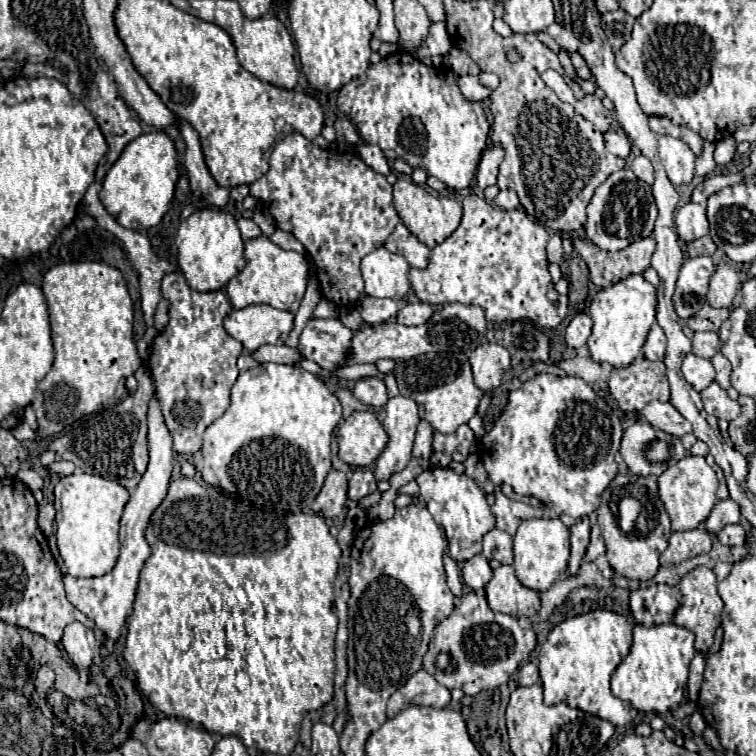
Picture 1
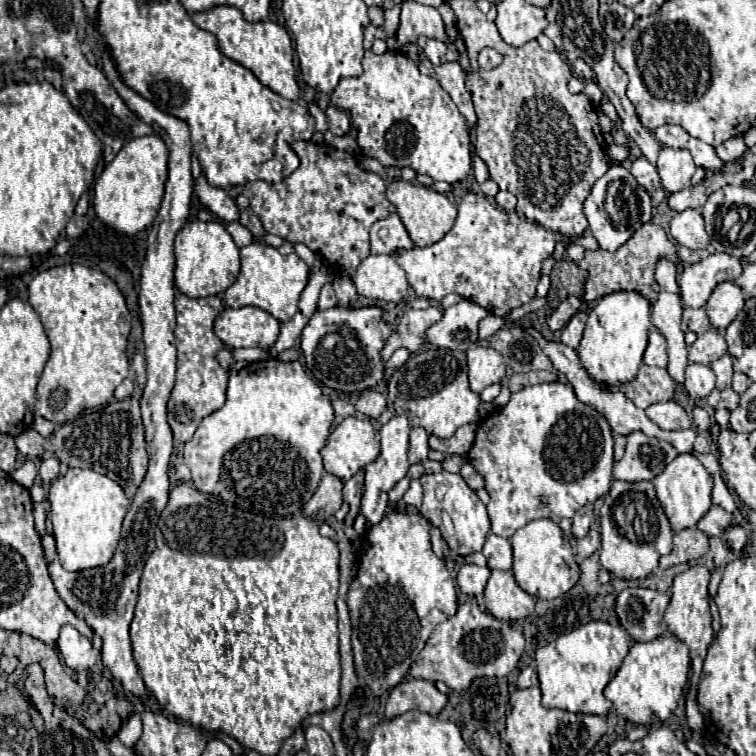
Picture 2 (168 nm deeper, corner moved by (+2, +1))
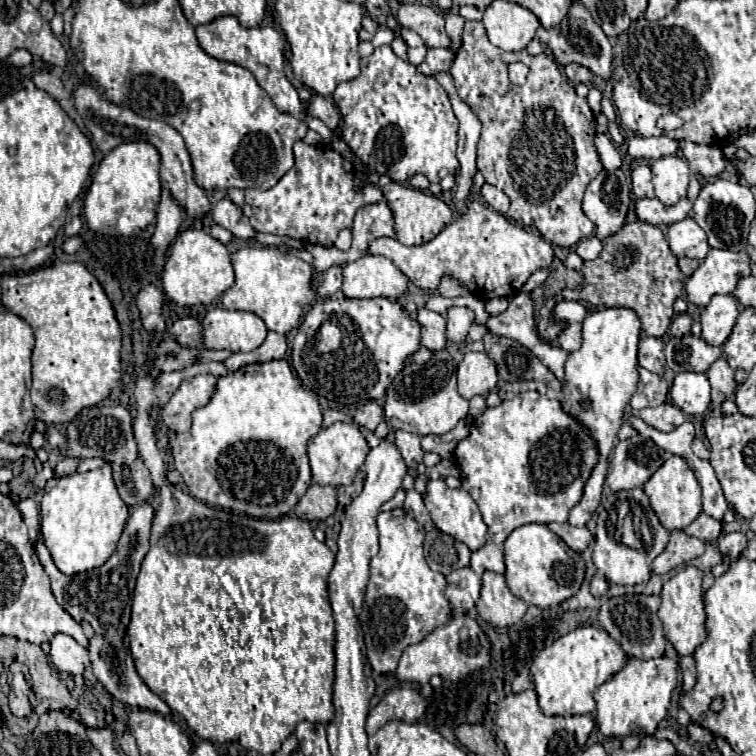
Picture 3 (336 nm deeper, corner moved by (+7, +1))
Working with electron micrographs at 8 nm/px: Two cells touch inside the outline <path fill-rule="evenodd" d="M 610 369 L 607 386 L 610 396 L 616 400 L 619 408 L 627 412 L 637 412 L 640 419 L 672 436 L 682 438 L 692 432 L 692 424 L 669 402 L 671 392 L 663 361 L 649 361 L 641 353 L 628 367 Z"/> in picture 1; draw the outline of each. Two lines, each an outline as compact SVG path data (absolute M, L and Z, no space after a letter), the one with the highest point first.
M641 353L628 367L610 369L610 396L624 411L638 413L651 401L669 402L671 392L663 361L649 361Z
M651 401L638 412L638 417L655 429L680 438L693 430L692 424L670 402Z

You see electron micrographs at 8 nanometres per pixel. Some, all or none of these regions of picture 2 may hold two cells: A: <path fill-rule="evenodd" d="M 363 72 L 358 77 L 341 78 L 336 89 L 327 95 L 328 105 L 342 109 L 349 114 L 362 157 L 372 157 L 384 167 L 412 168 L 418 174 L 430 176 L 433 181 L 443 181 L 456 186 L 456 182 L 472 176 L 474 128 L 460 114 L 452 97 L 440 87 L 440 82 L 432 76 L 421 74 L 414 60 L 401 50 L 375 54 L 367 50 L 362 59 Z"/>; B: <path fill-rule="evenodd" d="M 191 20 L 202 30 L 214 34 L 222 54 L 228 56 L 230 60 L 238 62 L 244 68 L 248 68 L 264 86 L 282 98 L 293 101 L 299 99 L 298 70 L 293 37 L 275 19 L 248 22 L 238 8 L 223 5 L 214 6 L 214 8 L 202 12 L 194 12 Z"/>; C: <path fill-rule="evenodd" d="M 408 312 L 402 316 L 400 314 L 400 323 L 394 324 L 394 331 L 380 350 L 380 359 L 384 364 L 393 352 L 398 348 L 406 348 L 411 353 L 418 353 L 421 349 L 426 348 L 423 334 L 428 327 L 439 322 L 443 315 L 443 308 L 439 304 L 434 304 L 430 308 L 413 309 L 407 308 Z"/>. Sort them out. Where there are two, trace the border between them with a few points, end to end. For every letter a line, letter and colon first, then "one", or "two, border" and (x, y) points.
A: one
B: one
C: one

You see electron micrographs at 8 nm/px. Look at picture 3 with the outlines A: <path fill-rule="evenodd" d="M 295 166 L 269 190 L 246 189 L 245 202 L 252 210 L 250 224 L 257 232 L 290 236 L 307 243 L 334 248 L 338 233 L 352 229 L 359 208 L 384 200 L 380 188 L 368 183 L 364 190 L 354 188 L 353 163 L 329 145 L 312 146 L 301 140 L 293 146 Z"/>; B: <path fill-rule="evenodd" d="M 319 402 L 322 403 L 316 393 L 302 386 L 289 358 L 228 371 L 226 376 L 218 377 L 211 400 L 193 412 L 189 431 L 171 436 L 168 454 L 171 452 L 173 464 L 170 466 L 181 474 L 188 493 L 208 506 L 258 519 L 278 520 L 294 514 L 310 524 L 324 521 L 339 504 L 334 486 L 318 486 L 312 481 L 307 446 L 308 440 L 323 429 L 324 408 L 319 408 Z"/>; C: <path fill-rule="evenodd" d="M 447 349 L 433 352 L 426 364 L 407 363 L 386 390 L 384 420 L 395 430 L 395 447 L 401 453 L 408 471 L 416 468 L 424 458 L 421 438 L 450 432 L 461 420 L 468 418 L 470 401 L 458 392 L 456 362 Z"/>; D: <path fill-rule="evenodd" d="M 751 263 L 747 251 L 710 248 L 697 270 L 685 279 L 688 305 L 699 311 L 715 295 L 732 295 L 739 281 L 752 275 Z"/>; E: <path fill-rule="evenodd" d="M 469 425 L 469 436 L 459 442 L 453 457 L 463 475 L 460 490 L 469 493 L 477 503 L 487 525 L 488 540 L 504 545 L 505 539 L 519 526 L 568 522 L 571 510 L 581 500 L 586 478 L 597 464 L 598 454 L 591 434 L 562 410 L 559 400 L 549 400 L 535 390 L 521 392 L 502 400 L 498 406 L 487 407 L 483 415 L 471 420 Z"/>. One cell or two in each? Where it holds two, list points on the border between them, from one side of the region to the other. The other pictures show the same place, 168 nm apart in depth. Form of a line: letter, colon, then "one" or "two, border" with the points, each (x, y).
A: one
B: two, border (312, 481), (294, 504), (292, 513)
C: two, border (396, 431), (400, 429), (418, 433), (422, 436)
D: one
E: one

